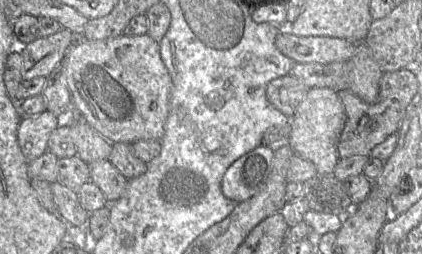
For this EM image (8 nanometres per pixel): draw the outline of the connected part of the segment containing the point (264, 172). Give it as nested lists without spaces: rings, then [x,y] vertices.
[[[261,144],[234,161],[221,182],[224,196],[238,204],[256,195],[272,170],[274,152],[274,146]]]

